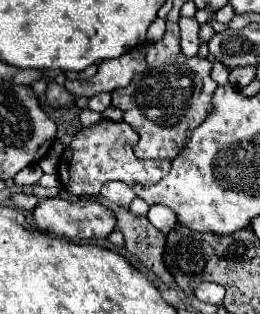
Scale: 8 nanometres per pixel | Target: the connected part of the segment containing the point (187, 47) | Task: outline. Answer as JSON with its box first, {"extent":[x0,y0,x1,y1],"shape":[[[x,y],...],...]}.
{"extent":[181,16,199,56],"shape":[[[181,16],[181,50],[185,56],[195,56],[199,50],[199,22],[195,18]]]}

